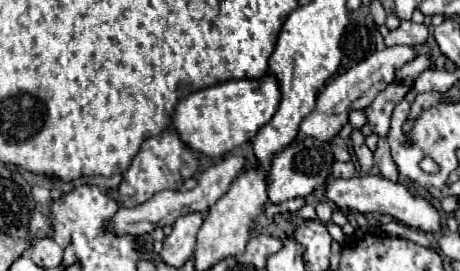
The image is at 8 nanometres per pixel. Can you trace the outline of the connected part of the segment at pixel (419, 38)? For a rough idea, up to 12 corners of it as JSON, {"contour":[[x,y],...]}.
{"contour":[[404,20],[398,30],[384,38],[386,46],[422,46],[428,28]]}

